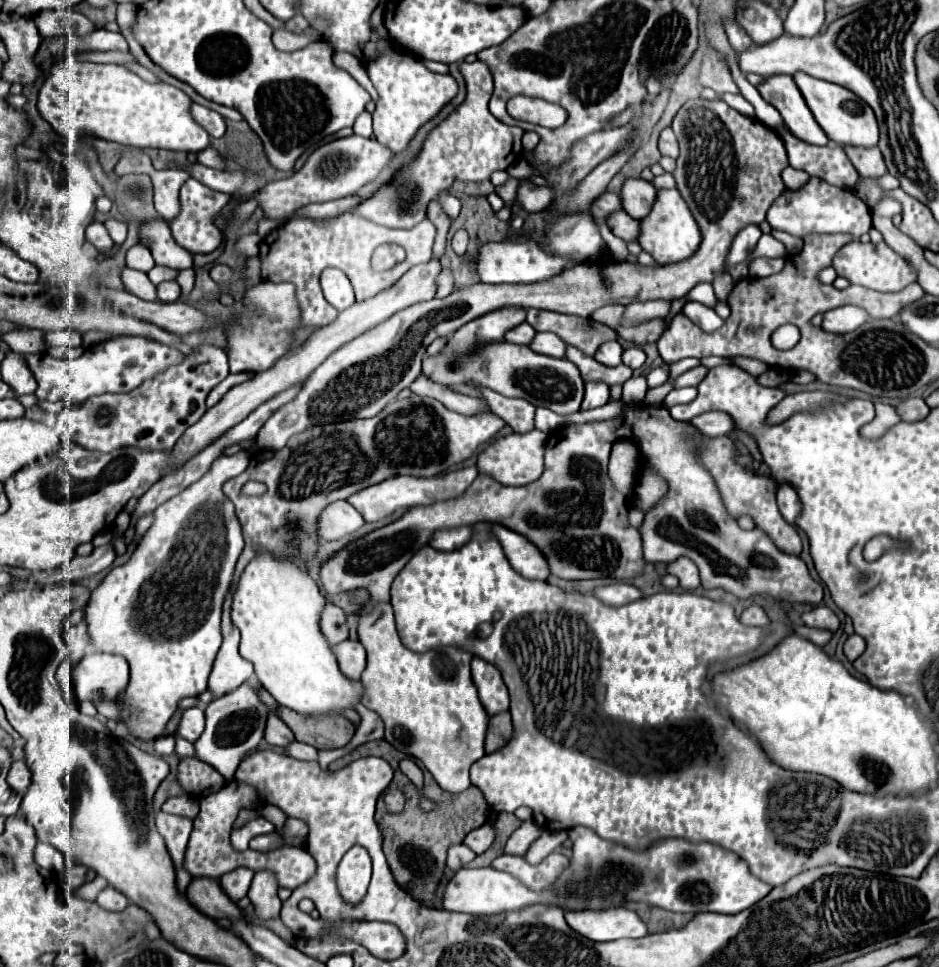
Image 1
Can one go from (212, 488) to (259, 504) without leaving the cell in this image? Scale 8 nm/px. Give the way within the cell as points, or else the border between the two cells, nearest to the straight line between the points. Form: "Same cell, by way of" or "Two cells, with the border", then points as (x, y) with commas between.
Two cells, with the border (244, 541), (234, 504), (225, 496), (223, 486), (232, 477), (237, 477), (240, 473), (243, 473), (248, 468), (250, 460)

